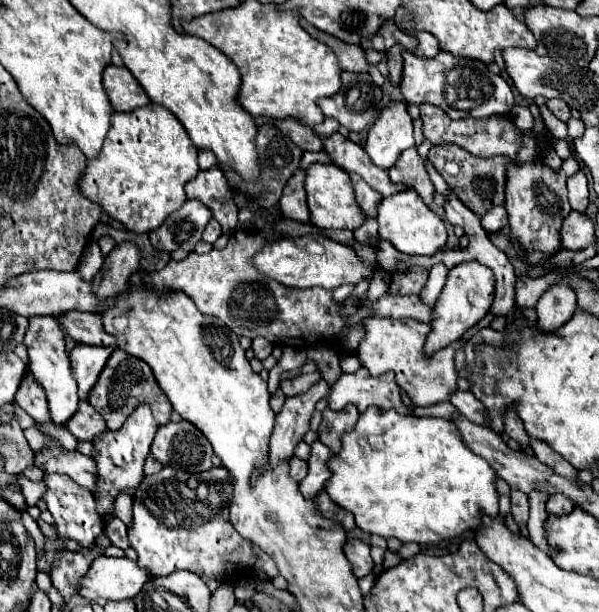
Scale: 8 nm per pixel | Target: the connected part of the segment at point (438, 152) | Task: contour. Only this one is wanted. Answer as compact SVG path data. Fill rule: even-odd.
M433 146L427 160L433 162L435 170L445 178L445 182L449 184L449 188L459 196L459 200L471 210L475 212L479 218L493 206L503 204L505 202L505 170L507 170L507 162L509 158L503 156L495 156L495 158L475 158L469 152L465 152L459 146ZM447 162L455 162L459 166L459 172L453 176L445 170Z

